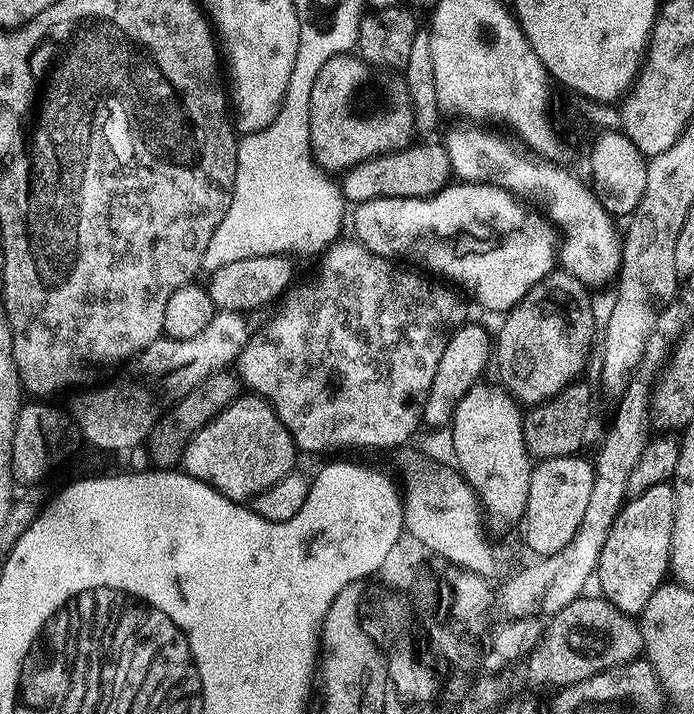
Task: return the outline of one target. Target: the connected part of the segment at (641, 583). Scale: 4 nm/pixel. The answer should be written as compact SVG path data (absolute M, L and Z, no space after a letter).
M671 483L650 486L650 490L631 497L621 508L614 526L610 526L610 534L602 546L602 554L596 563L594 576L597 581L600 579L599 595L618 610L639 614L646 606L646 602L650 602L650 594L654 594L654 590L658 590L660 585L665 583L672 563L672 527L675 509L676 495Z

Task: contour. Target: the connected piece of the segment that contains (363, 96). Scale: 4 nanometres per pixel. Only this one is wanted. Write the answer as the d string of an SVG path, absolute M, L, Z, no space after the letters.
M341 54L330 58L314 82L312 95L312 155L317 164L329 174L343 173L356 164L369 160L372 156L384 156L387 152L397 152L413 143L418 123L416 107L412 105L412 95L403 71L380 68L380 88L376 85L373 65L356 54Z

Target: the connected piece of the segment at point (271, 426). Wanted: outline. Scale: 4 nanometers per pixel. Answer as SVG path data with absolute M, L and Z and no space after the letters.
M241 394L190 438L182 468L189 476L206 482L226 498L248 502L282 478L293 475L296 456L297 446L280 413L262 396Z

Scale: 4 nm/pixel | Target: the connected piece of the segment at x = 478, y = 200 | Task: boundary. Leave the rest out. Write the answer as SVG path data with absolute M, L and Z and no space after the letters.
M452 182L441 192L422 198L374 198L355 205L354 211L356 217L353 220L351 217L350 224L356 227L355 239L371 252L379 252L393 262L409 260L417 264L412 265L417 269L425 268L420 269L425 273L445 276L440 278L453 280L448 282L465 288L482 307L499 314L513 308L558 264L557 229L553 221L543 211L525 203L515 192L507 192L491 182Z

